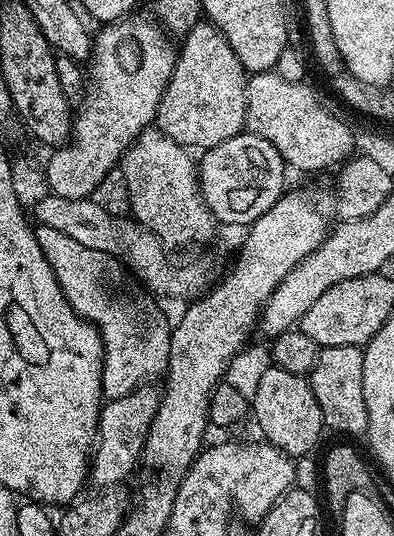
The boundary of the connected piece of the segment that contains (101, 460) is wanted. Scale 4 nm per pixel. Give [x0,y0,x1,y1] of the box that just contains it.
[91,382,161,490]

